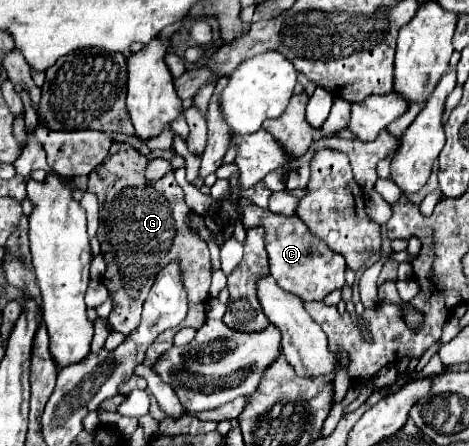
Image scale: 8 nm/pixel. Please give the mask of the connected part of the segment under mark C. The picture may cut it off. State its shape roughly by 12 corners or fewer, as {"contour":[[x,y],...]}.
{"contour":[[256,205],[270,275],[302,301],[344,287],[344,257],[300,221]]}

